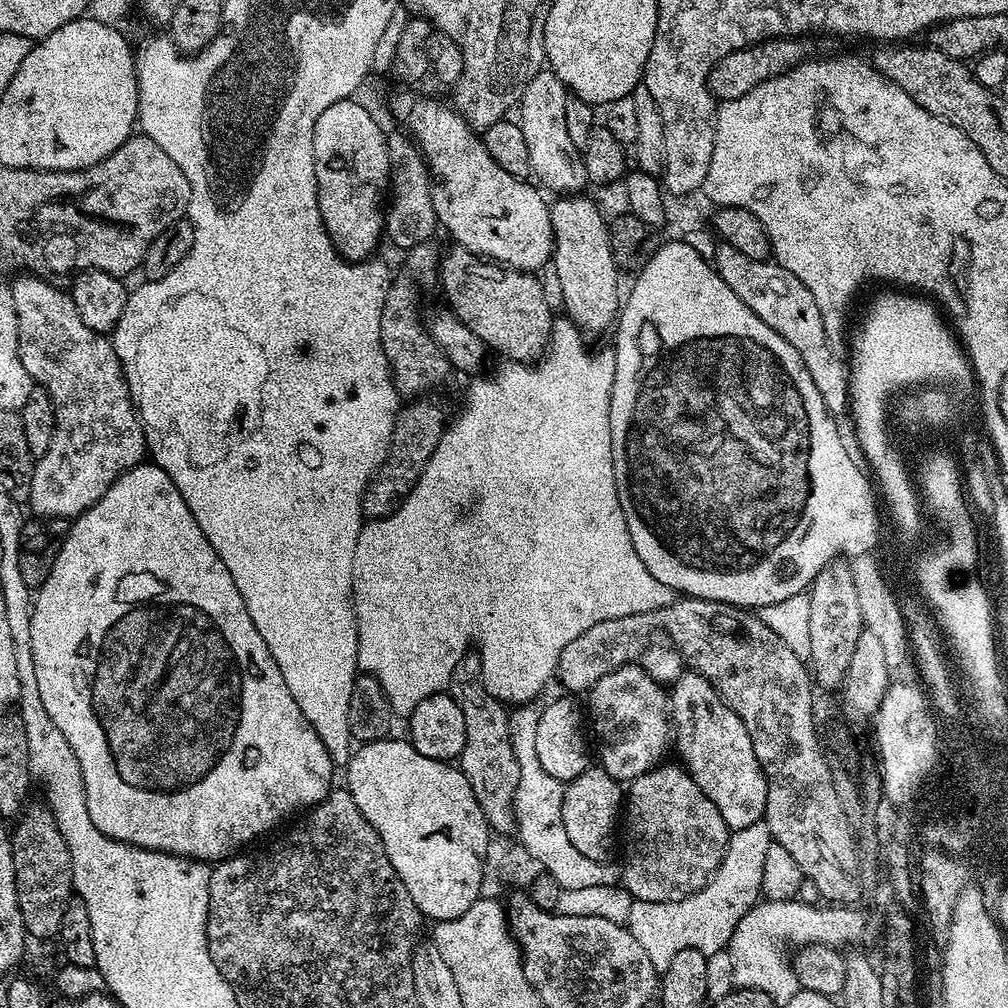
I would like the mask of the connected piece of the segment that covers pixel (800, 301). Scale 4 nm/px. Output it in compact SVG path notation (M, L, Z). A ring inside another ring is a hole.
M723 242L717 245L714 267L722 282L726 282L726 286L730 286L730 290L734 290L734 294L738 294L738 298L742 298L742 302L770 326L770 330L782 334L782 338L798 350L806 370L810 370L810 378L814 378L814 386L818 386L818 394L822 394L826 410L836 418L845 415L849 411L849 369L832 349L835 347L822 326L822 314L818 302L814 302L814 294L810 294L794 274L785 272L781 264L755 260Z

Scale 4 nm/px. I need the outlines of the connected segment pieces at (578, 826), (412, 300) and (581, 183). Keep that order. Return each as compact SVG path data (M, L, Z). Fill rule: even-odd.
M591 766L580 776L564 784L564 801L562 814L566 826L567 837L573 842L576 850L594 862L606 863L613 859L612 847L617 847L616 819L622 816L622 784L610 778L606 770L599 766Z
M429 242L407 249L404 269L397 276L395 273L389 283L388 297L382 306L382 350L392 367L392 381L396 384L396 390L404 398L420 398L431 393L428 391L438 387L450 373L444 351L433 342L432 336L426 331L425 321L420 321L420 312L416 309L420 304L420 288L435 285L438 280L442 252L434 245Z
M541 70L526 86L518 105L518 113L520 112L518 123L522 130L522 135L526 137L526 147L530 149L532 176L535 179L540 179L538 184L541 189L547 190L549 193L551 193L550 191L556 192L552 194L580 194L589 187L581 149L570 138L570 134L566 134L566 102L569 95L570 93L564 87L564 83L552 71Z

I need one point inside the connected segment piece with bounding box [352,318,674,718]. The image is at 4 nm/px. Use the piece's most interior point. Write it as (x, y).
(513, 536)

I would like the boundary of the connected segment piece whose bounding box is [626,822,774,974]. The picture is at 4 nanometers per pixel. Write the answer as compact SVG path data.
M751 824L731 833L725 856L716 872L703 889L672 902L644 902L633 899L630 918L626 926L646 950L654 970L662 974L678 950L693 948L704 956L727 949L734 930L749 915L748 912L762 900L762 870L766 863L766 850L774 843L767 824Z

